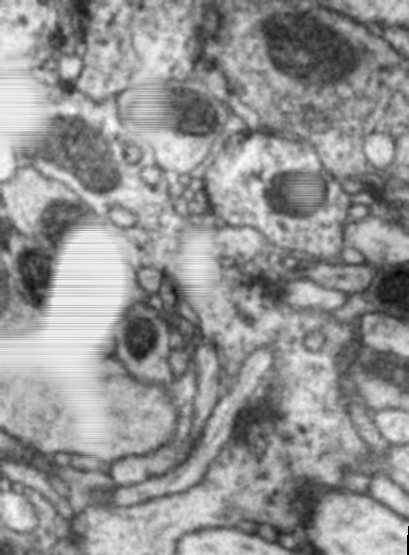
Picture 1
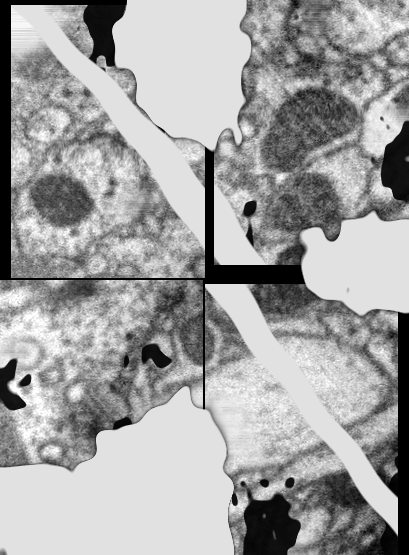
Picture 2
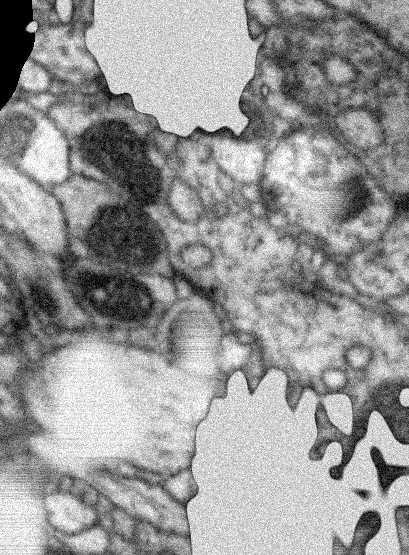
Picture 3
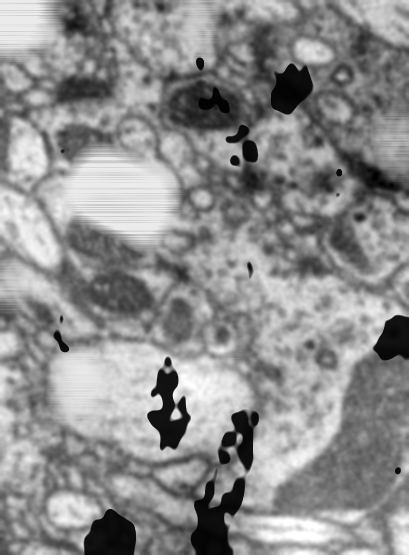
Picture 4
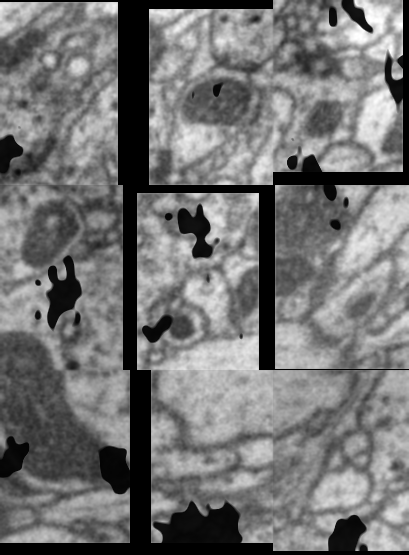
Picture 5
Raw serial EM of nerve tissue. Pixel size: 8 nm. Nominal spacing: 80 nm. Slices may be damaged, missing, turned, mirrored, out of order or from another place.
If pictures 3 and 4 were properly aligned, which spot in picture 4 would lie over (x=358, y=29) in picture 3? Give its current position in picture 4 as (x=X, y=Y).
(x=325, y=9)

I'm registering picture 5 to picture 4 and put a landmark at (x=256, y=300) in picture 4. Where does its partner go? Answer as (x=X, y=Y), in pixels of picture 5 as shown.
(x=147, y=294)

